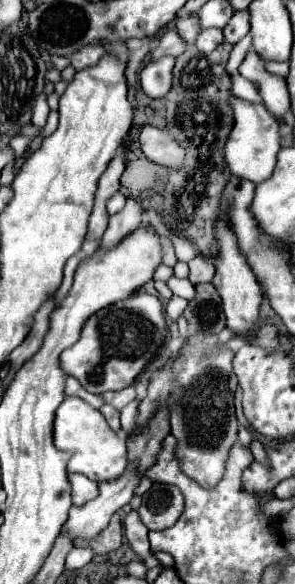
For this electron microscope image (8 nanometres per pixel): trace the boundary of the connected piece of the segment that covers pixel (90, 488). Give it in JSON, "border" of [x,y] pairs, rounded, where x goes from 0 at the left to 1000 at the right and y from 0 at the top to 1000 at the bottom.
{"border":[[[231,810],[231,824],[244,830],[244,865],[285,865],[332,848],[332,827],[305,824],[292,813]]]}

